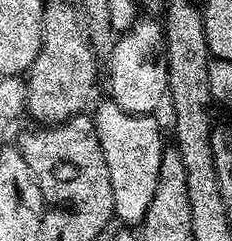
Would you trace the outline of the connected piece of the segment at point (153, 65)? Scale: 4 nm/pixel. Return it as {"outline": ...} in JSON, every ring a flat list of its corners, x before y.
{"outline":[[138,16,137,21,126,33,116,38,109,53,108,96,123,111,156,114,157,108,166,104,169,95,169,72,165,62,165,31,160,20]]}

